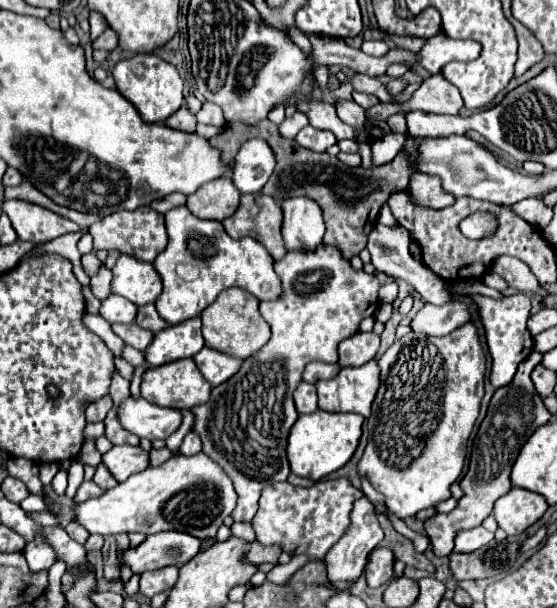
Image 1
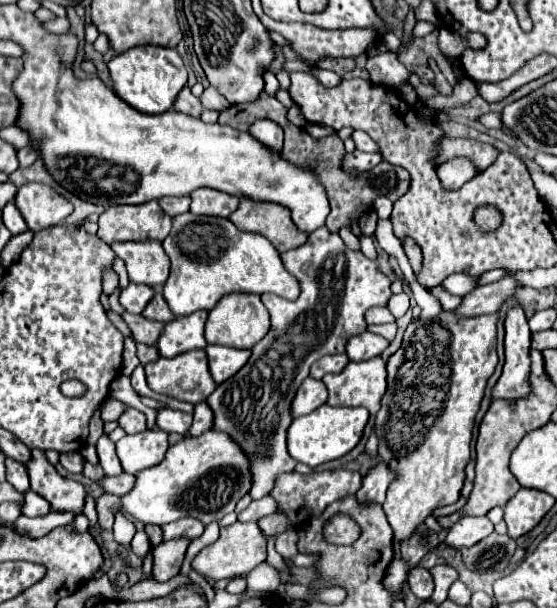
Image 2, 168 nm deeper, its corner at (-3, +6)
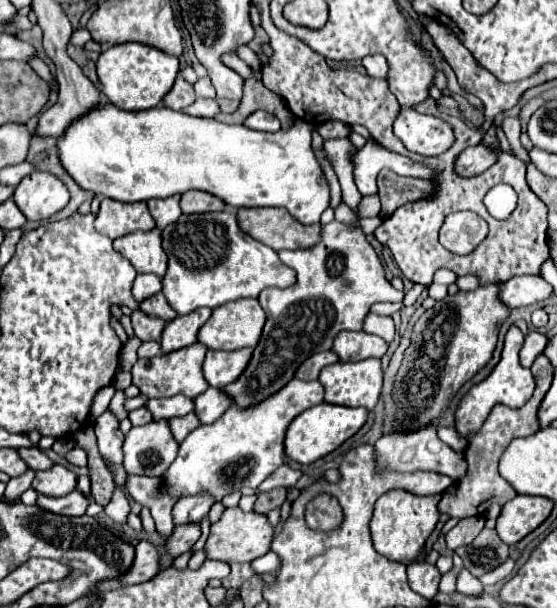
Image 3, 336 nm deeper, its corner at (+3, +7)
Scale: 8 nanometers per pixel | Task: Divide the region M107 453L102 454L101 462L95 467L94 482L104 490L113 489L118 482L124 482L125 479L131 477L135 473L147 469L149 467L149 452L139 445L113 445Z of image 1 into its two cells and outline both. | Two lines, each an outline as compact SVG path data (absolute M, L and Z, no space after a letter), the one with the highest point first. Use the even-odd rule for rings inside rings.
M140 444L113 446L102 454L101 463L104 463L116 481L124 482L128 477L149 467L149 452L144 451Z
M104 463L98 464L95 467L95 474L94 474L94 482L104 490L113 489L118 485L119 481L116 481L116 478L112 476L112 473L108 470L107 467L104 466Z

